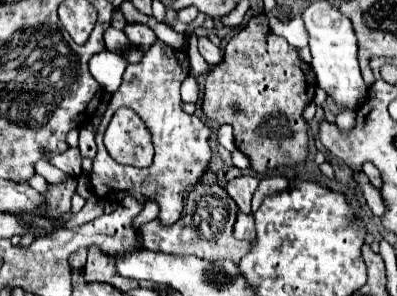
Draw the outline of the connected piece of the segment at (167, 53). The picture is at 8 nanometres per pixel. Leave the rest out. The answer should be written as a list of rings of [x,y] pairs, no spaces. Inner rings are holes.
[[[156,42],[142,58],[142,62],[128,66],[120,88],[112,94],[112,100],[108,104],[108,110],[102,118],[100,128],[96,130],[96,144],[98,144],[98,154],[94,158],[94,166],[90,172],[90,184],[92,192],[98,198],[104,200],[116,200],[116,192],[124,192],[132,198],[136,198],[140,204],[146,204],[148,200],[156,202],[160,208],[158,220],[162,226],[172,226],[178,222],[180,212],[182,212],[182,198],[184,190],[188,186],[198,184],[198,178],[206,172],[208,162],[210,162],[210,144],[208,138],[212,130],[208,128],[206,122],[196,118],[194,114],[186,114],[180,108],[180,84],[190,72],[190,62],[186,50],[174,50],[162,42]],[[118,108],[132,108],[134,112],[140,112],[140,118],[148,126],[148,132],[152,136],[152,146],[154,146],[154,162],[148,168],[132,168],[132,166],[118,166],[108,150],[104,148],[102,136],[104,128],[112,120],[114,112]]]

